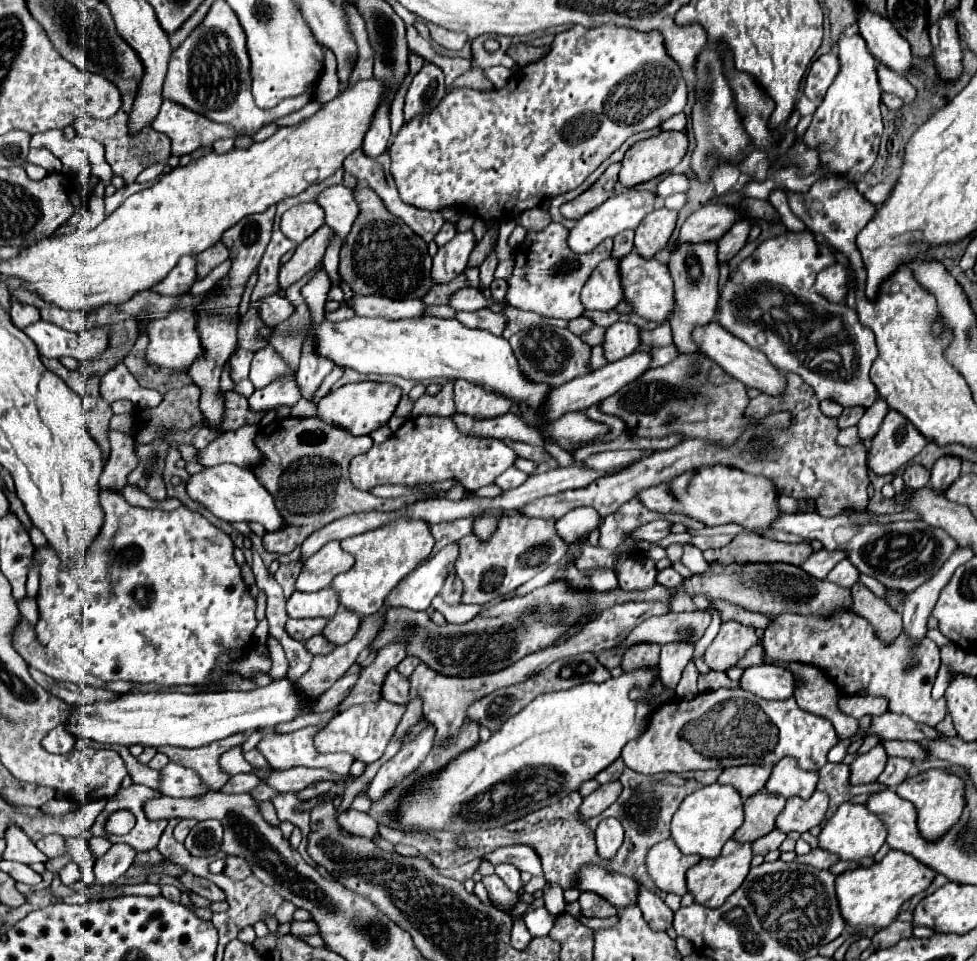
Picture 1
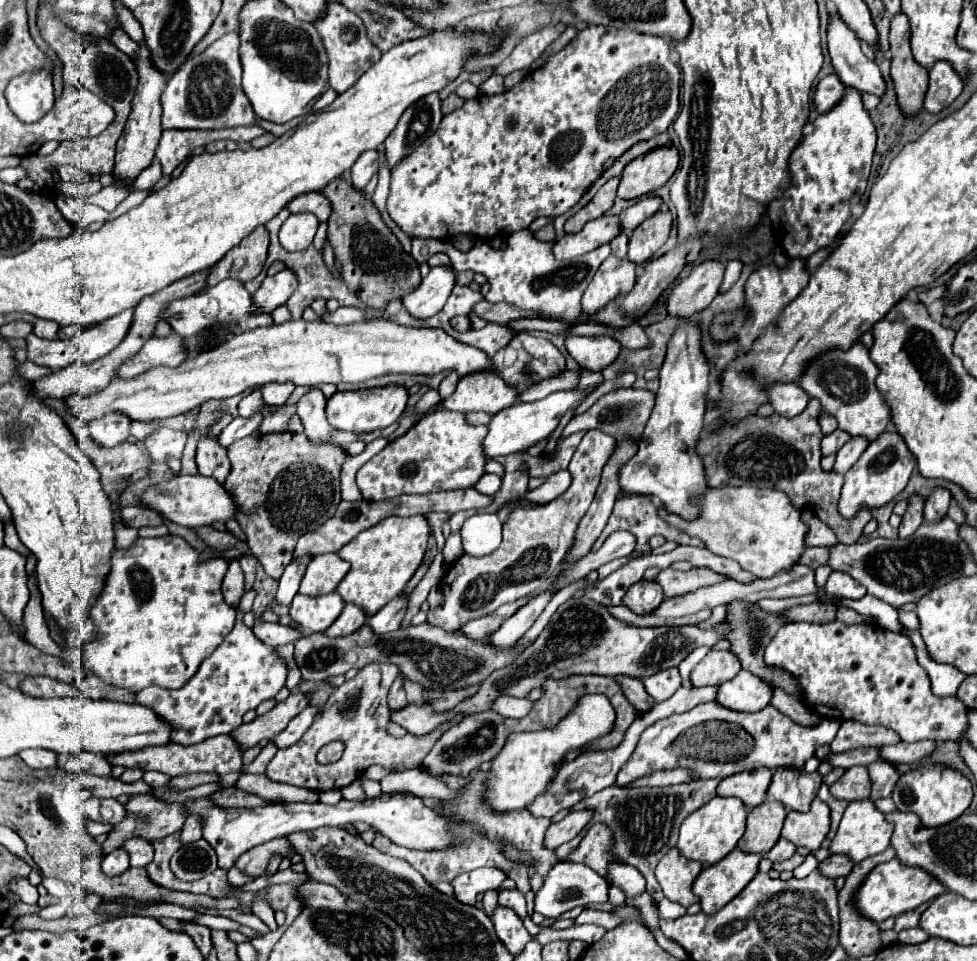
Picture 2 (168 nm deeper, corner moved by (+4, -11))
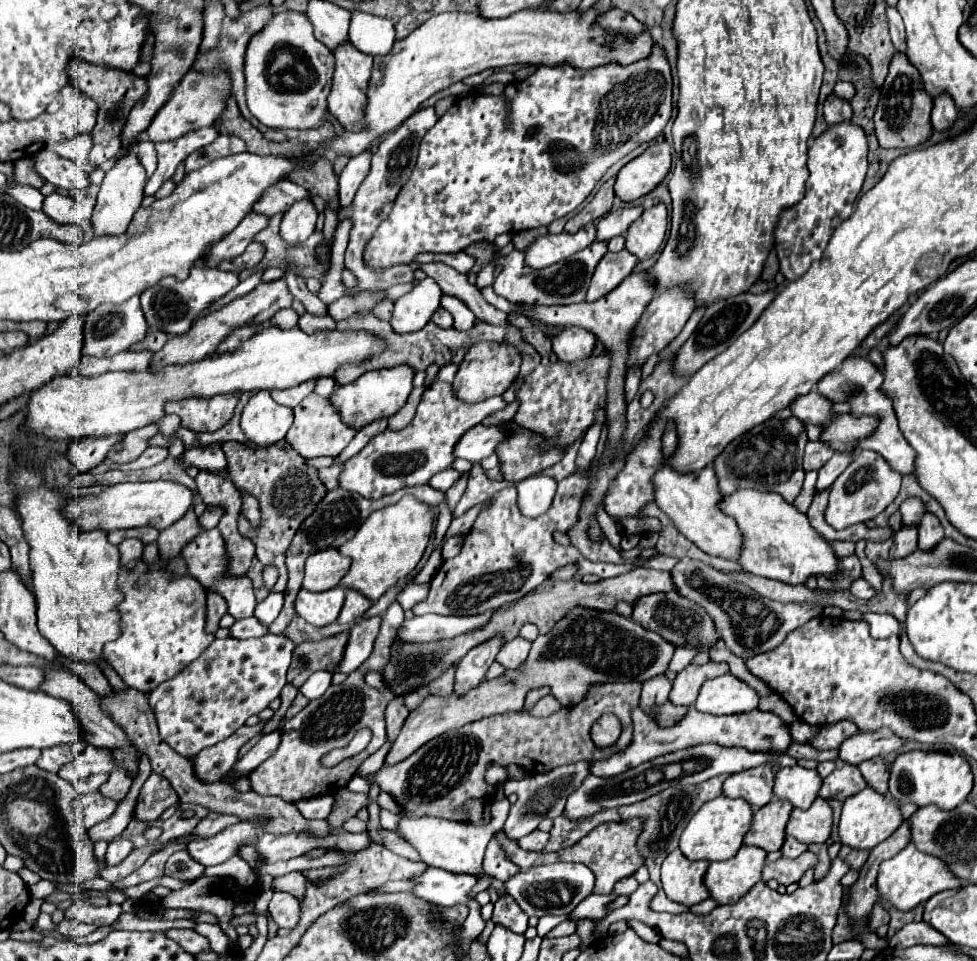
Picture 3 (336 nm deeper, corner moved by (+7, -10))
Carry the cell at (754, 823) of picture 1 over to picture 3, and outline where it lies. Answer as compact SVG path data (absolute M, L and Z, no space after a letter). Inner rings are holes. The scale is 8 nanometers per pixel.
M773 798L767 806L759 808L753 816L753 826L747 832L745 844L763 848L765 852L779 850L779 846L785 842L785 826L791 810L793 804L779 798Z

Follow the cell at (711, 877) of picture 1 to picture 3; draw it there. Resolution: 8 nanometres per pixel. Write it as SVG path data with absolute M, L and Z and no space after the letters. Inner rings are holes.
M743 846L739 854L727 862L711 862L705 884L719 904L741 900L759 880L767 852L755 846Z

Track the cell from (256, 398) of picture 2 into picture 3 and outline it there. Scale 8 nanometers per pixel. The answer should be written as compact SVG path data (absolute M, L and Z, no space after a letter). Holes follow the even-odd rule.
M269 390L257 392L243 410L241 428L255 444L281 442L293 422L293 410L273 402Z

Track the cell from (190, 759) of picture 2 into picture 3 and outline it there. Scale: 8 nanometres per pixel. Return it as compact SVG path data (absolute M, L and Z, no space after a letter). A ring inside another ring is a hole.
M85 746L85 750L69 764L59 768L59 776L67 782L73 783L79 778L91 774L107 773L119 770L120 766L111 758L109 750L99 750L95 746Z

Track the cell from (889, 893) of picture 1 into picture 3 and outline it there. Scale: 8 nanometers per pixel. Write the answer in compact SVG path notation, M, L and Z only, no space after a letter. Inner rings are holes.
M909 844L897 856L893 856L891 860L885 860L881 864L877 886L879 886L881 896L887 902L891 902L897 910L907 912L907 910L913 910L917 904L927 902L937 892L943 892L947 888L959 888L961 880L937 856L921 852L913 844Z

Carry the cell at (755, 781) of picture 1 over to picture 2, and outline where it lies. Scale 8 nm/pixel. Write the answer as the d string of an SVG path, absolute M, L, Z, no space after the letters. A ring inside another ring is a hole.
M758 769L758 771L744 771L732 777L726 777L718 785L720 797L738 797L746 807L756 807L764 801L764 793L770 785L772 771Z

